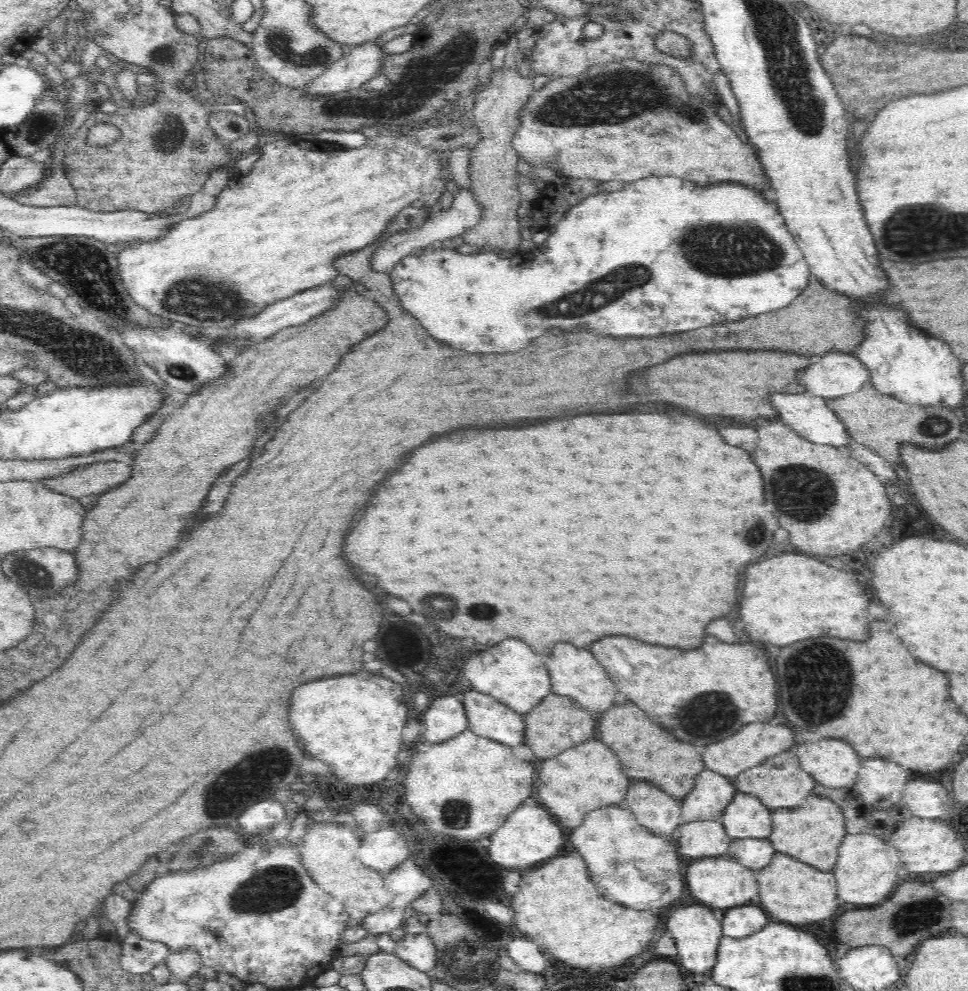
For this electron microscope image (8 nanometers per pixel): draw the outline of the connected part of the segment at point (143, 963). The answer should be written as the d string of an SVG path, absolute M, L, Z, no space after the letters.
M129 931L121 943L120 965L129 973L141 975L166 962L171 952L166 944L145 940L138 933Z

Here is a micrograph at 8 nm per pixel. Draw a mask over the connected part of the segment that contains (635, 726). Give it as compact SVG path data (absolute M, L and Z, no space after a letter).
M632 702L628 704L628 706L622 706L622 708L618 708L618 706L613 705L614 708L610 708L596 724L595 730L598 730L598 734L600 734L600 738L614 750L614 754L620 758L620 762L622 762L622 766L624 766L624 774L628 774L630 778L640 778L640 780L650 780L650 783L656 785L658 788L661 788L664 792L667 792L670 796L673 796L676 799L682 800L687 794L694 788L696 776L700 774L705 768L702 758L700 758L700 752L694 748L694 746L690 746L690 744L686 744L686 742L680 742L680 740L676 740L674 736L670 736L668 732L664 732L662 728L658 728L654 722L650 722L650 718L646 716L646 712L644 710L640 710L638 706L634 706Z

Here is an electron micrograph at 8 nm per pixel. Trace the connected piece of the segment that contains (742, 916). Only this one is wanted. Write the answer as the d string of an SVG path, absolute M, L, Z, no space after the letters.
M745 904L745 906L728 910L721 921L724 936L744 938L744 936L752 936L752 934L760 932L766 926L766 922L770 921L770 916L758 906Z

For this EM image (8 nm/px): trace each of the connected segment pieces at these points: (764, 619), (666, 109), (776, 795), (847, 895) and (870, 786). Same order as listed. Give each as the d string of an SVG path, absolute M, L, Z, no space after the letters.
M782 554L778 558L750 564L744 578L740 616L746 632L774 646L788 646L822 632L838 638L868 640L868 596L848 574L826 566L804 554Z
M620 62L620 64L606 64L606 66L590 66L590 70L586 74L580 76L570 76L570 78L556 78L556 80L548 80L548 83L542 88L540 94L530 96L524 110L520 112L520 128L516 130L516 136L512 138L512 147L516 149L518 158L523 158L530 166L545 167L553 166L559 169L562 176L572 177L576 179L592 179L603 182L608 180L622 180L622 182L630 183L640 178L648 178L652 176L678 176L684 180L696 183L698 186L706 186L706 184L716 184L716 182L737 182L748 188L760 190L762 193L772 198L772 188L769 177L765 175L764 169L759 162L756 150L750 143L744 143L736 135L730 124L725 123L716 114L717 109L722 106L722 101L718 98L713 102L703 102L699 96L690 96L686 92L682 77L673 68L664 68L664 66L656 66L656 68L648 68L640 62Z
M784 750L783 753L768 758L766 762L744 770L734 778L733 783L738 791L756 795L771 810L796 808L811 795L812 789L817 785L812 775L800 768L796 750Z
M868 833L846 834L840 850L836 866L834 866L834 876L838 884L838 896L844 902L852 904L878 904L882 902L888 894L892 894L894 884L898 884L898 870L900 869L898 851L896 848L890 849L888 842L880 837Z
M868 758L862 760L861 764L854 787L866 802L872 804L890 796L912 778L912 772L908 774L908 770L902 766L886 762L882 758Z

